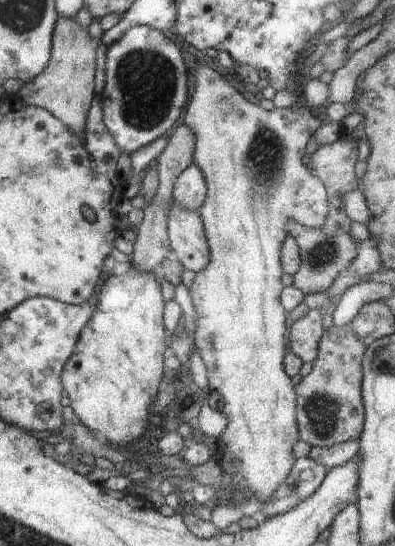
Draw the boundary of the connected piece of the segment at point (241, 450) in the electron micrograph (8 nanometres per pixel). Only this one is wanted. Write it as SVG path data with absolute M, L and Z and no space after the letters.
M195 67L194 78L192 102L189 103L188 111L185 112L183 124L190 126L196 134L194 163L202 170L208 186L208 195L202 208L201 217L204 222L212 254L212 263L203 272L197 274L193 280L193 284L191 284L190 293L197 311L195 342L207 368L209 388L210 390L216 390L223 396L225 406L222 411L229 418L228 427L219 438L219 450L229 451L231 454L242 458L244 462L241 474L237 477L236 494L241 494L243 499L255 495L261 504L264 505L272 499L274 492L285 482L289 471L293 468L294 462L297 461L292 453L292 446L301 439L299 424L297 424L296 419L296 386L291 382L291 376L289 376L284 365L286 356L288 355L287 336L285 334L289 334L290 331L287 328L287 312L282 303L282 292L285 286L281 282L284 273L284 266L281 263L281 248L283 248L285 238L291 235L289 226L292 221L298 222L310 229L316 229L321 228L325 219L328 218L329 196L327 195L326 188L322 180L315 176L307 165L305 166L303 164L303 158L307 154L306 149L308 148L308 144L312 140L313 135L320 130L325 120L320 111L311 112L307 106L301 106L301 101L296 102L290 107L273 109L272 111L264 110L261 106L255 106L235 86L231 86L227 80L223 80L210 67Z

